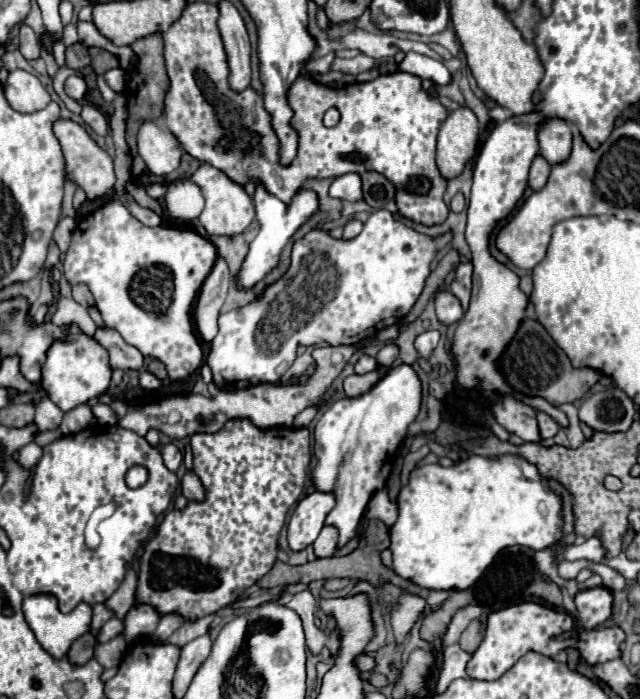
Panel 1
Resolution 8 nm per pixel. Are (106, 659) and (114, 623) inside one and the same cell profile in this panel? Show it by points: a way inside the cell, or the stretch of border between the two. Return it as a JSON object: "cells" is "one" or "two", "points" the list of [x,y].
{"cells":"two","points":[[97,644],[107,643],[108,641],[114,639],[114,637],[120,636],[120,633],[124,632]]}

